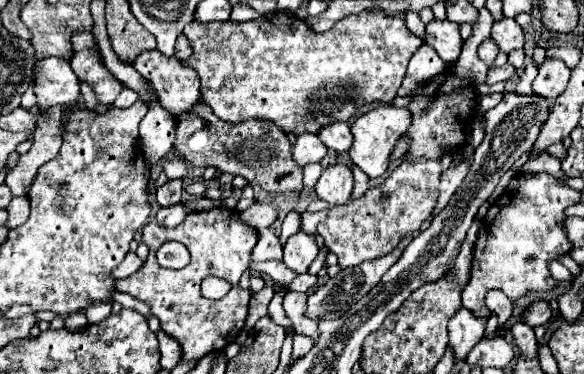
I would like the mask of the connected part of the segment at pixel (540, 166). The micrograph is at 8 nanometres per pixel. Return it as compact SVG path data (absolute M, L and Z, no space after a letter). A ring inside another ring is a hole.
M547 153L529 160L519 169L518 174L536 174L540 172L547 172L558 180L567 179L561 169L561 161Z

